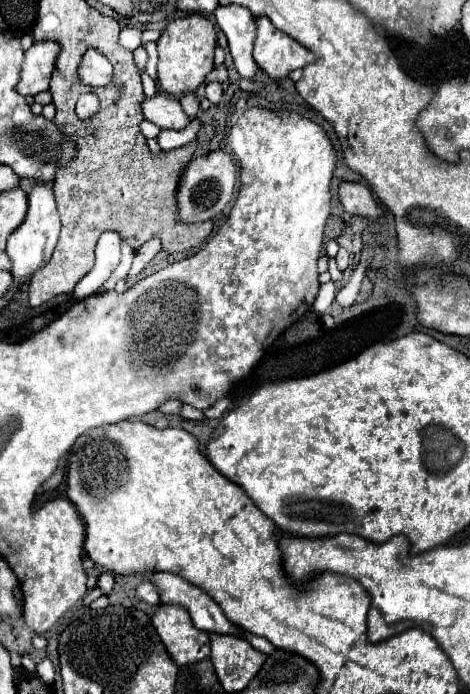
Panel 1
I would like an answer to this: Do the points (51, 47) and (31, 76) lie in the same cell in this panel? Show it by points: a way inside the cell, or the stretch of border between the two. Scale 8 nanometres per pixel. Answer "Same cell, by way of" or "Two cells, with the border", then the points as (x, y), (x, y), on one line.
Same cell, by way of (31, 69)

